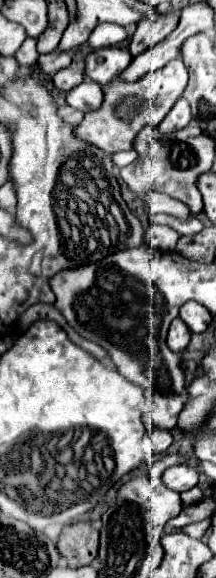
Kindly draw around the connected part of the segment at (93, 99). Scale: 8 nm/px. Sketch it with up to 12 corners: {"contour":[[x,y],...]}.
{"contour":[[85,78],[67,92],[67,104],[93,112],[103,104],[103,90]]}

